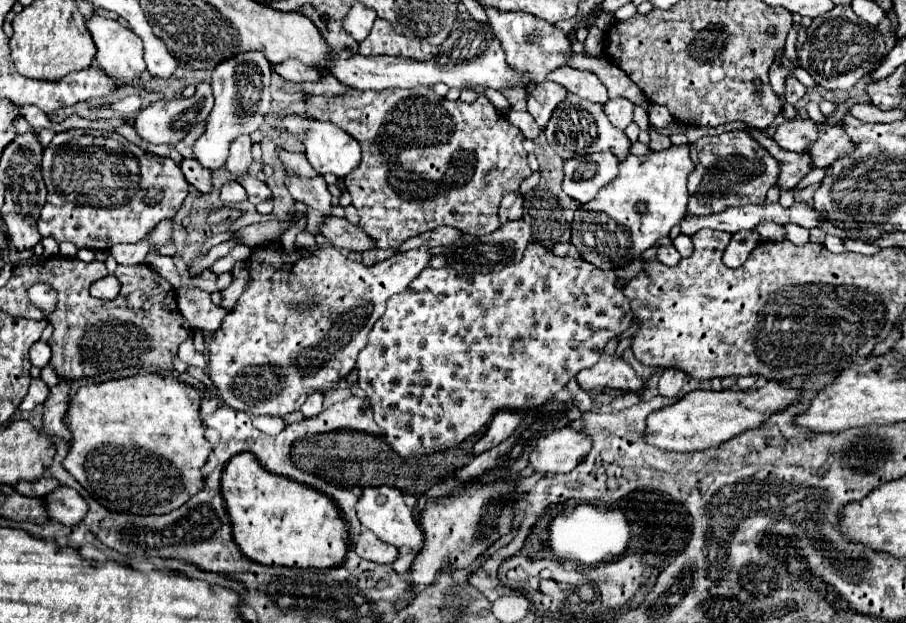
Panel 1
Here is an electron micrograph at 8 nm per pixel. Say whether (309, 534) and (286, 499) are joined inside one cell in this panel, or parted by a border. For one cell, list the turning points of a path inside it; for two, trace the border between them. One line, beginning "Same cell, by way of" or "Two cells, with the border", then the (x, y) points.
Same cell, by way of (300, 515)

